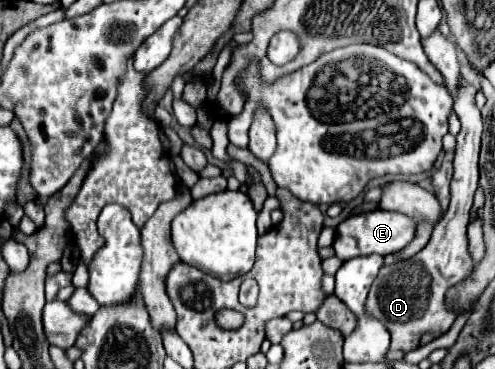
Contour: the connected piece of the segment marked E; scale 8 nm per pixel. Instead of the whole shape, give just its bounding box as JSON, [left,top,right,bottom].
[333,210,417,262]

